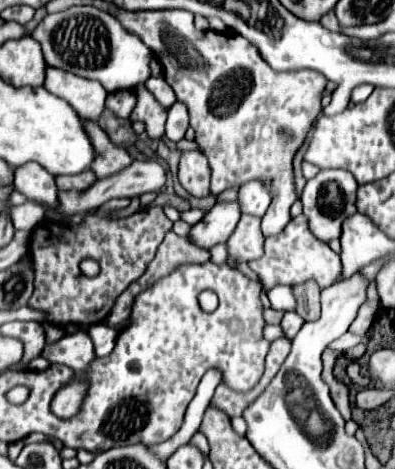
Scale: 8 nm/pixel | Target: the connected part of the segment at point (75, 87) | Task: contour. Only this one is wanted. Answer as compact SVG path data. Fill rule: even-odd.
M46 66L44 88L54 96L66 100L82 120L98 120L108 96L98 82L52 66Z

